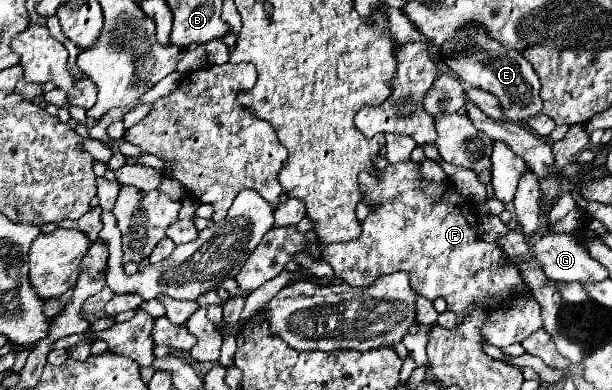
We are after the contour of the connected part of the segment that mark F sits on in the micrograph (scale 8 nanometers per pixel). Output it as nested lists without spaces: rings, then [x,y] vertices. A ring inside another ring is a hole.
[[[412,159],[404,163],[388,165],[386,169],[376,171],[376,175],[362,171],[358,177],[362,203],[368,207],[376,207],[362,223],[362,233],[358,239],[348,243],[332,243],[322,249],[322,259],[332,265],[334,275],[344,279],[344,283],[352,287],[366,287],[372,285],[378,277],[390,275],[396,271],[410,273],[410,285],[414,291],[424,295],[426,299],[434,301],[438,297],[444,297],[448,303],[448,309],[456,315],[464,315],[470,305],[486,311],[488,319],[482,327],[482,337],[490,345],[506,347],[512,343],[522,343],[522,339],[530,337],[534,331],[542,327],[540,307],[538,303],[526,295],[522,295],[522,277],[520,271],[506,263],[504,251],[498,243],[484,243],[478,235],[478,213],[476,209],[456,191],[454,183],[434,183],[430,179],[424,179],[420,175],[420,163],[414,163]]]

